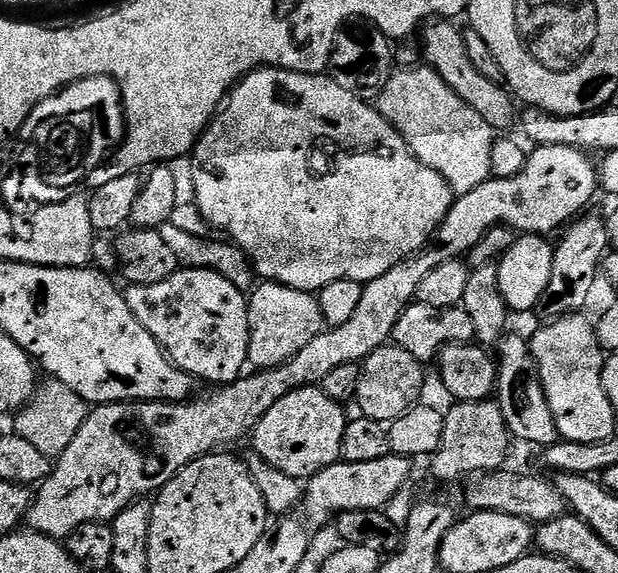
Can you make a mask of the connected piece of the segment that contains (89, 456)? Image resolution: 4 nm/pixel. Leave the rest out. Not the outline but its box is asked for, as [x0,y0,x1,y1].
[24,146,600,540]

